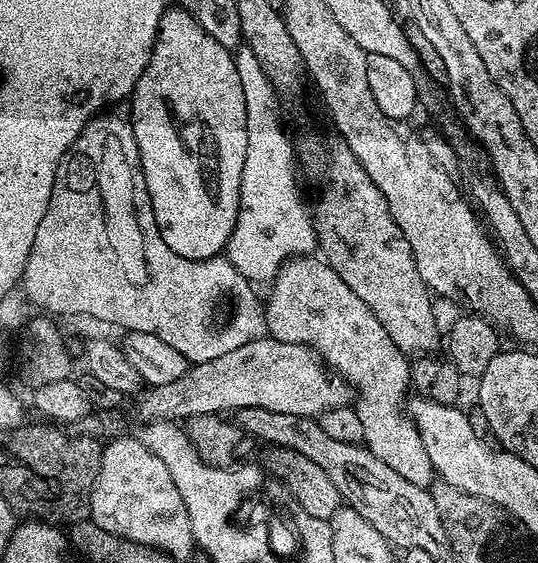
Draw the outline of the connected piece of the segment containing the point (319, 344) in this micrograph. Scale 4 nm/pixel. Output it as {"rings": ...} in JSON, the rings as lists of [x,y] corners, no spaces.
{"rings":[[[315,255],[292,257],[286,261],[279,268],[270,289],[271,294],[265,297],[267,333],[281,343],[308,345],[314,353],[319,354],[324,365],[347,382],[357,401],[359,397],[357,410],[364,425],[362,444],[410,483],[423,489],[430,488],[435,472],[425,452],[425,443],[421,443],[421,435],[411,422],[410,412],[405,408],[411,389],[411,361],[408,354],[401,352],[393,339],[389,339],[389,331],[377,323],[377,315],[373,315],[373,311],[369,311],[369,307],[365,307],[365,303],[361,303],[361,299],[357,299],[349,287],[345,287],[341,275],[337,275],[333,267]]]}

